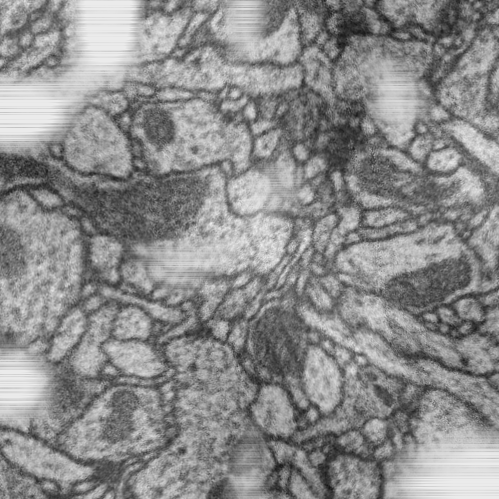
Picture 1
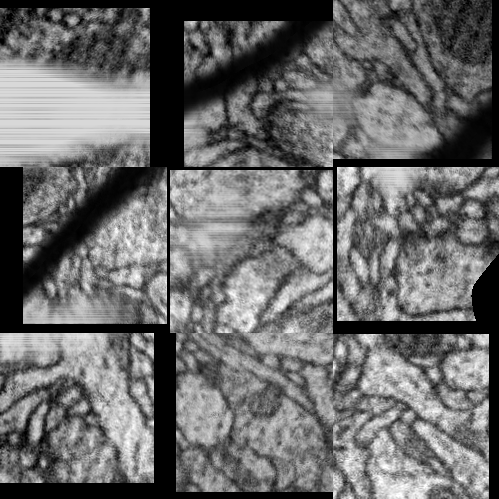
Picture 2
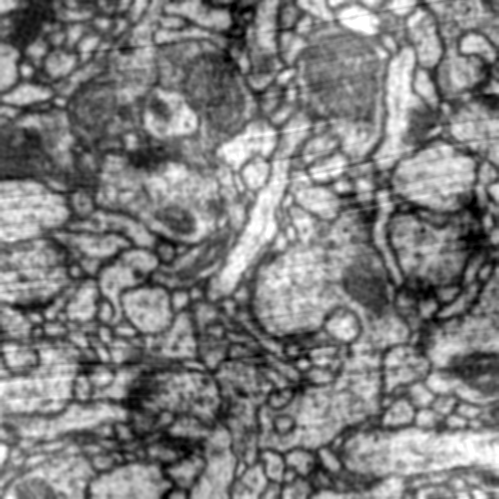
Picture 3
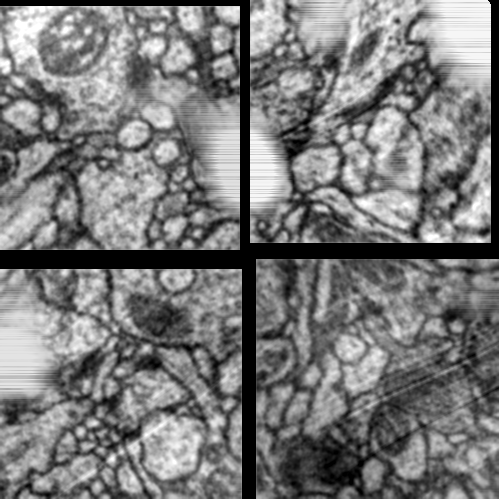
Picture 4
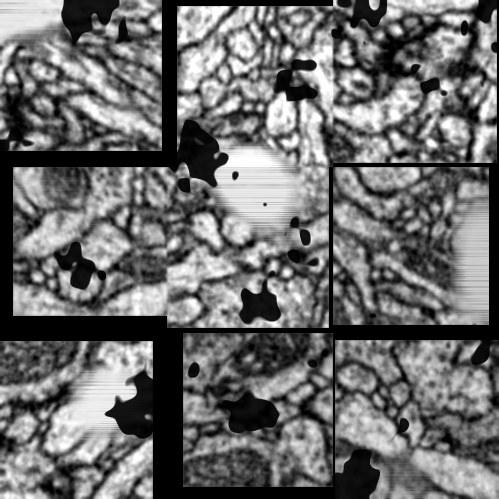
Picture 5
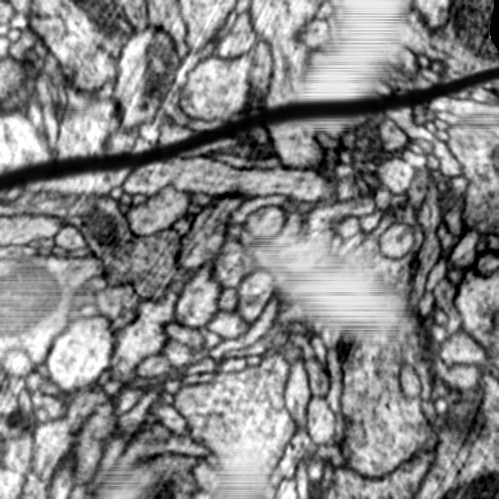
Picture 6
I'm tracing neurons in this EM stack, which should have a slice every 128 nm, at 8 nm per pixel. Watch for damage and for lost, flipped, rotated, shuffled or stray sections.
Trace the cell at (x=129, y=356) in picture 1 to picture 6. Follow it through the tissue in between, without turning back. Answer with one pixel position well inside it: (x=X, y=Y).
(x=215, y=89)

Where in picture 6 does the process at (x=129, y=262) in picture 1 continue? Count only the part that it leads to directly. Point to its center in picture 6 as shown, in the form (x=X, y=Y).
(x=318, y=33)

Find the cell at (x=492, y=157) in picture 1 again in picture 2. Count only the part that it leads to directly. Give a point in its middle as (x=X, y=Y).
(x=317, y=243)

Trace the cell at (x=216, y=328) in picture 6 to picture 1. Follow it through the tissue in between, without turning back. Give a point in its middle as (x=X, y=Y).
(x=422, y=144)

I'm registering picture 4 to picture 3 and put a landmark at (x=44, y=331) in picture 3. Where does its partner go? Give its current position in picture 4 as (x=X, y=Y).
(x=411, y=65)

